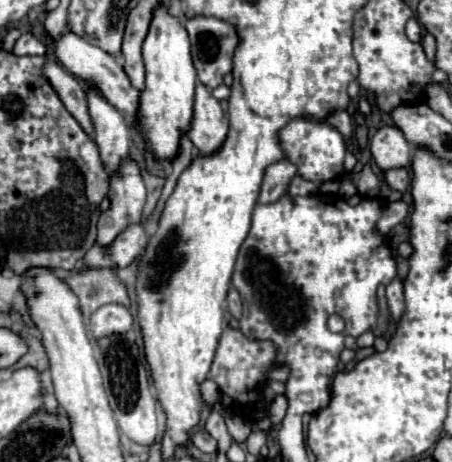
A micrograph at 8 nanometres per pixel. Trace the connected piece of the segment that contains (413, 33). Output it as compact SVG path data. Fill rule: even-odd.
M410 19L408 25L406 25L406 37L412 41L412 43L420 43L422 41L422 27L416 19Z

